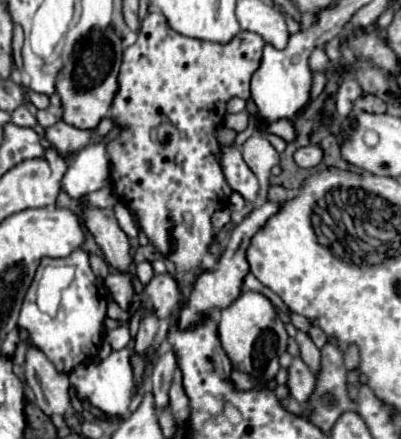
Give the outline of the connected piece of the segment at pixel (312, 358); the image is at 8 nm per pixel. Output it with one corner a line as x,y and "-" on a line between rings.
304,332
296,334
296,342
300,346
300,356
302,356
304,364
312,370
314,376
318,376
320,374
320,366
322,366
320,364
320,350
314,346
314,342
310,340
310,336
304,334

